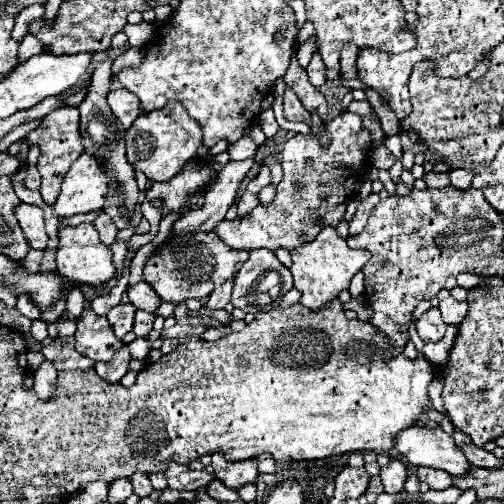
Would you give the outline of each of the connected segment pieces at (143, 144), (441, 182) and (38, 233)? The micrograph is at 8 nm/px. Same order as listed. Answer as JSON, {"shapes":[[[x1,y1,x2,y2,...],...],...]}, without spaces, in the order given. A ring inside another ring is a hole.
{"shapes":[[[170,101,164,109,140,115,126,133,126,157,128,163,142,171,150,181,168,181,178,175,184,165,196,157,202,145,200,125,186,113,178,101]],[[430,171,424,175,424,179,426,179,428,187,444,187,444,185,450,185,450,171,446,171,446,173]],[[20,203,16,207,16,219,32,249,44,249,48,245,48,235,44,229,44,211,40,207]]]}

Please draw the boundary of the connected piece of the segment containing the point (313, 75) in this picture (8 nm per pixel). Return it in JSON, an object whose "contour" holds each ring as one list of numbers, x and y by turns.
{"contour":[[318,51,312,55,312,61,310,61,310,65,308,65,306,71,308,71,310,83,312,83,316,89,326,83,326,67,324,67,324,61,322,61,322,57,320,57]]}

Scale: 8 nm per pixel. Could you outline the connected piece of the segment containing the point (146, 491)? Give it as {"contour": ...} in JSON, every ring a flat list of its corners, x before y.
{"contour":[[138,471,136,475,132,475,130,483,132,483,134,493,136,493,138,497,148,497,148,495,152,493,152,485,150,485,148,475,144,475,144,473,140,473,140,471]]}

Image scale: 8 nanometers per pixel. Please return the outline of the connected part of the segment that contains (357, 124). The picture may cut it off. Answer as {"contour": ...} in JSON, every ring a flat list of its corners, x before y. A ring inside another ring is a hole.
{"contour":[[340,113,324,123,324,131,330,135,330,145,322,147,314,133,296,133,284,143,282,169,284,177,276,187,276,197,270,205,258,205,244,219,222,219,214,227,216,235,234,249,276,251,284,247,288,251,312,241,322,227,336,227,346,211,346,201,356,191,356,183,366,177,370,131,364,129,362,117,354,113]]}

